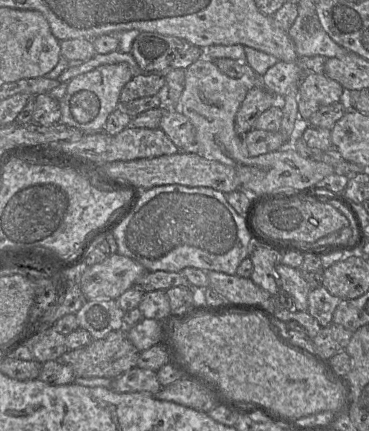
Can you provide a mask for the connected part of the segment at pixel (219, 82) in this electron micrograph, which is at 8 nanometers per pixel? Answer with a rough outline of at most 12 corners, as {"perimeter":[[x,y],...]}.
{"perimeter":[[206,55],[180,111],[195,153],[232,167],[254,204],[319,186],[332,166],[291,146],[255,157],[235,130],[248,83]]}

